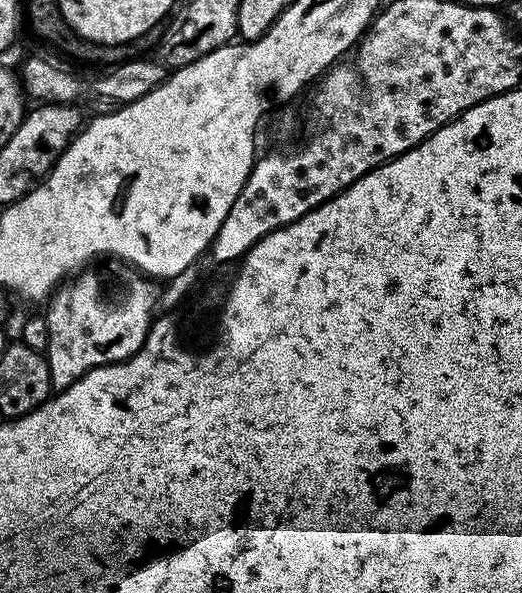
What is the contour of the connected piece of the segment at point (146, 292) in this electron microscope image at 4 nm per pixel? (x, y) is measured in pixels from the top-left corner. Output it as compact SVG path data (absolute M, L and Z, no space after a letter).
M120 260L106 262L109 262L106 266L94 265L92 268L86 268L72 275L68 281L58 286L52 297L48 299L49 348L47 359L54 391L65 390L75 379L83 377L88 370L110 366L113 362L124 362L126 358L132 358L133 353L145 343L145 337L149 335L149 327L155 321L153 309L156 311L159 306L158 287L153 287L156 285L140 270Z

